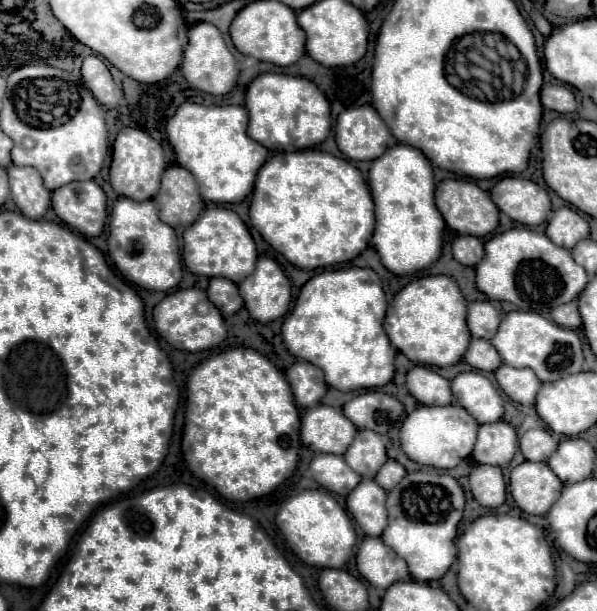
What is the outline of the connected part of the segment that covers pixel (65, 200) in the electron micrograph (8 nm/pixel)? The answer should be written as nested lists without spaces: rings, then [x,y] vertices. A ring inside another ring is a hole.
[[[75,181],[53,191],[53,211],[69,227],[85,237],[103,233],[107,217],[107,195],[95,181]]]

